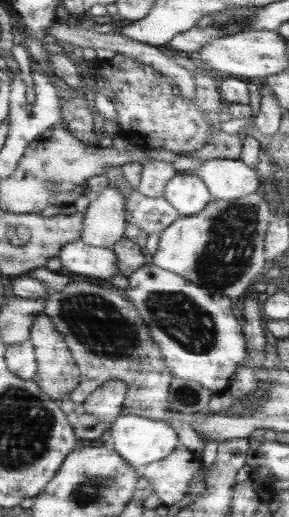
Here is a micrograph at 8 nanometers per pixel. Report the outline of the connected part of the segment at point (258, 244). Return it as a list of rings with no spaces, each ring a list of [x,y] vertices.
[[[259,191],[235,201],[211,200],[202,211],[188,217],[177,217],[159,233],[151,265],[202,286],[210,293],[222,294],[235,304],[255,287],[253,279],[258,277],[264,266],[264,233],[271,219],[272,215]]]

